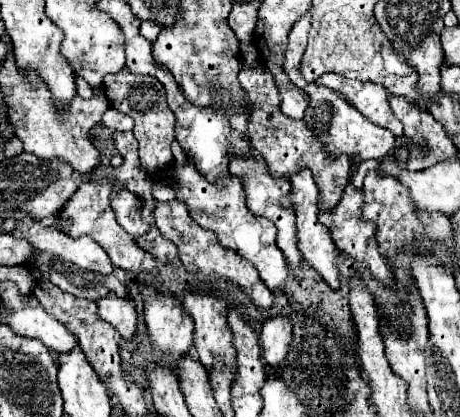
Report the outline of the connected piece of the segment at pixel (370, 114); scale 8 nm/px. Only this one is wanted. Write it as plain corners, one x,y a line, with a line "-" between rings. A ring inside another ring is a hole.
327,73
327,75
319,77
317,83
325,85
333,91
343,93
353,103
353,107
357,107
375,125
389,129
395,137
403,135
401,121
393,115
393,111
389,107
385,87
371,83
371,81
365,81
365,83
353,81
353,79
347,79
343,75
335,75
335,73

